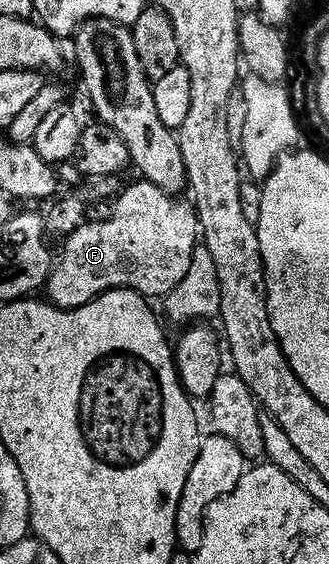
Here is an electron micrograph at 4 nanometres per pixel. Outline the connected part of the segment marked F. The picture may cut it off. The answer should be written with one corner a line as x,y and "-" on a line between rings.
137,179
134,185
126,184
122,188
119,196
114,204
114,214
111,219
106,222
91,222
81,225
79,231
75,231
70,237
64,238
63,245
65,250
59,253
56,258
53,270
49,276
49,282
45,284
43,293
50,305
58,305
61,309
78,309
87,303
91,303
96,297
102,297
104,293
110,293
112,289
132,289
135,293
140,293
146,299
164,299
171,291
175,291
175,287
179,287
179,283
183,283
183,279
187,276
187,271
191,271
191,259
195,255
199,244
199,226
197,224
197,210
188,200
178,199
174,194
165,193
162,189
144,179

